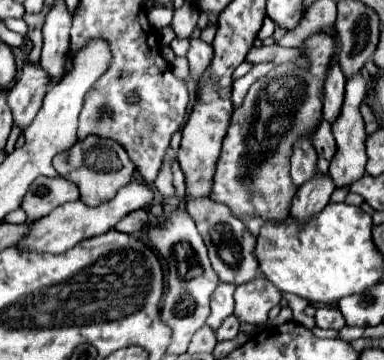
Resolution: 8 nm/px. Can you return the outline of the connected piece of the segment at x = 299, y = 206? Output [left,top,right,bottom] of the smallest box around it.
[289,176,335,224]

